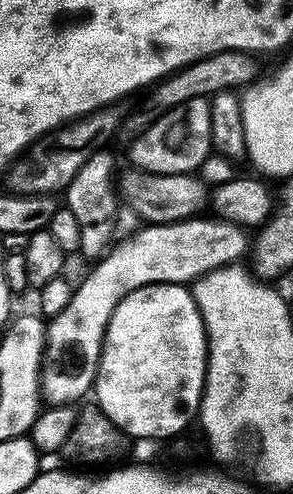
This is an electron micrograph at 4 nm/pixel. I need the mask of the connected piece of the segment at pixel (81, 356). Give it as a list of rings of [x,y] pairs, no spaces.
[[[212,217],[196,218],[144,226],[136,239],[120,244],[118,249],[112,249],[105,257],[99,258],[91,266],[95,267],[83,277],[82,284],[74,287],[68,305],[49,320],[46,329],[46,344],[40,364],[40,395],[45,402],[46,399],[50,402],[47,404],[77,404],[77,399],[93,388],[106,326],[125,295],[153,283],[193,284],[195,279],[217,267],[237,264],[241,260],[238,258],[247,254],[248,235],[237,223]]]

